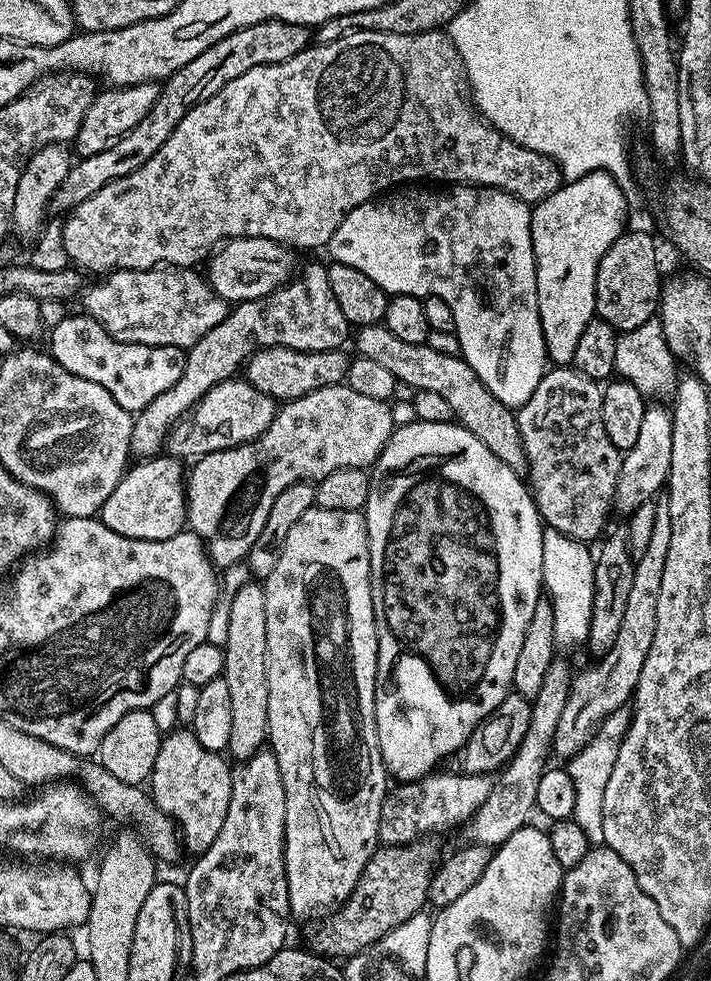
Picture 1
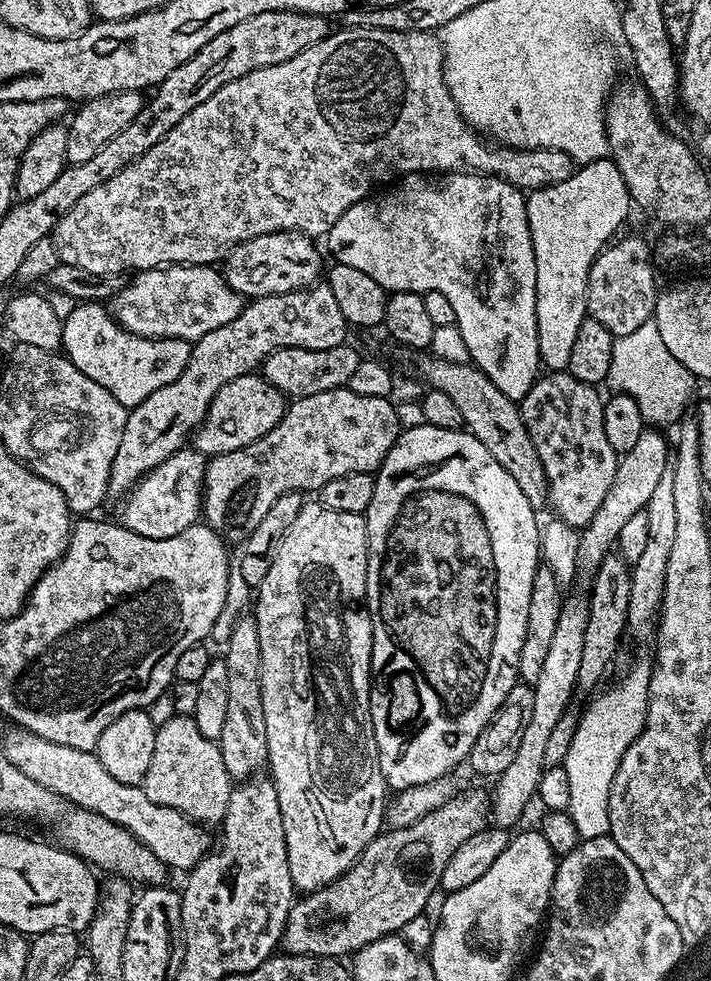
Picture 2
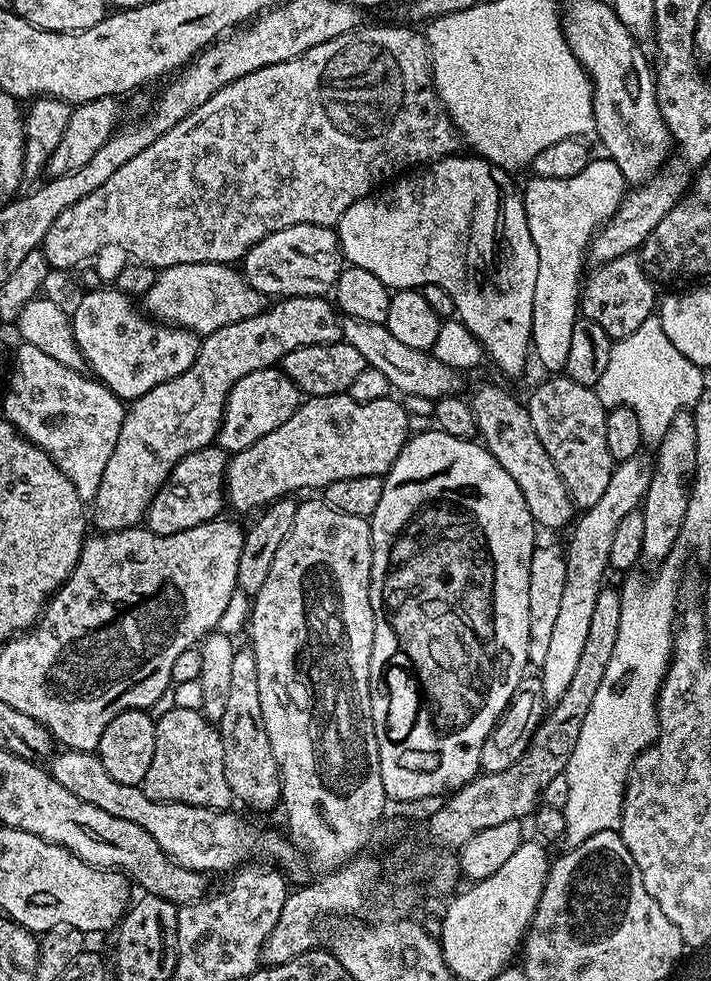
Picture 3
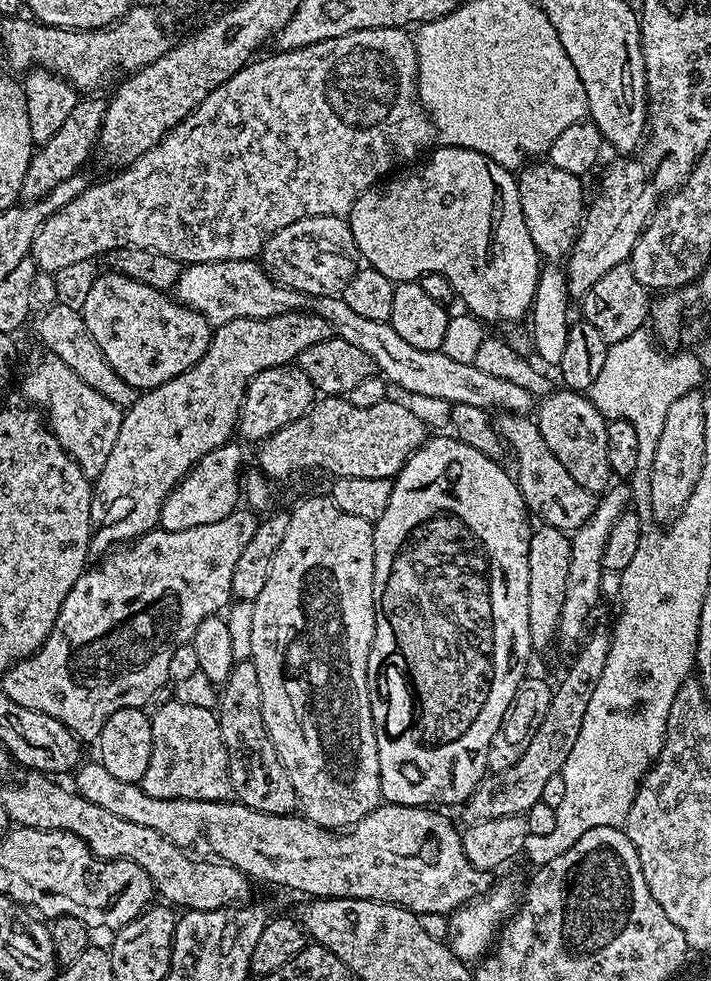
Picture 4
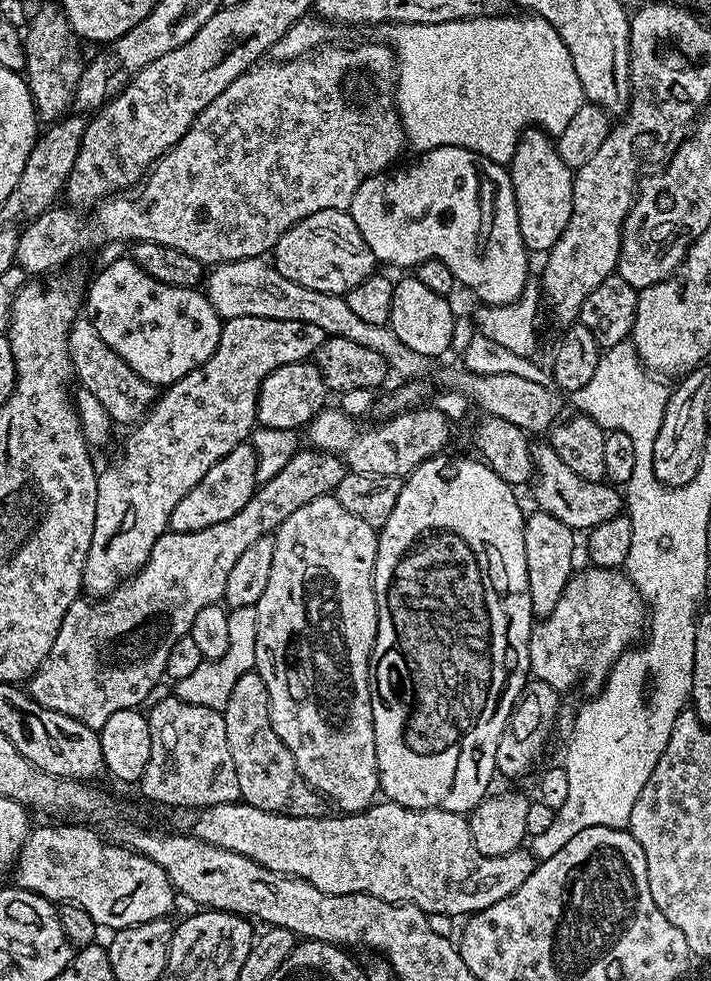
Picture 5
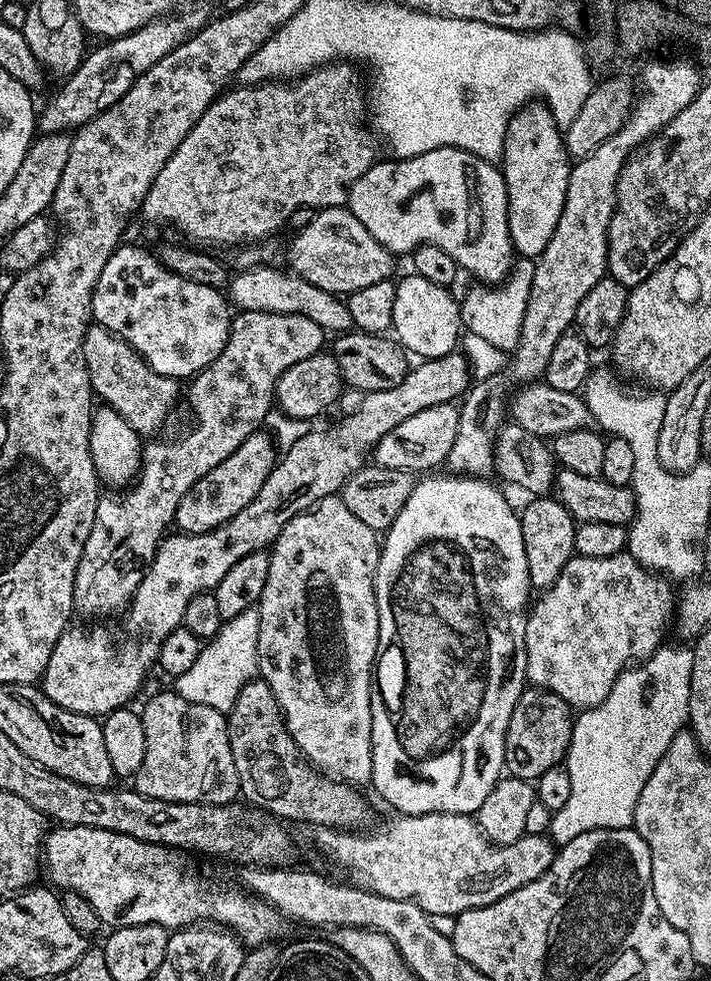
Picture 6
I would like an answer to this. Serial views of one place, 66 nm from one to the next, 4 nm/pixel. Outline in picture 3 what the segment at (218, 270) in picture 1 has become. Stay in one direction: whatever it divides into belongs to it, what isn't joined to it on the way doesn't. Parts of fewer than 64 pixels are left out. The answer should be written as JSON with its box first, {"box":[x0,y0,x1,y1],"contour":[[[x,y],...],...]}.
{"box":[242,224,346,298],"contour":[[[299,224],[278,230],[249,250],[242,261],[246,282],[269,298],[286,296],[327,297],[335,289],[340,271],[346,267],[335,227],[326,224]]]}

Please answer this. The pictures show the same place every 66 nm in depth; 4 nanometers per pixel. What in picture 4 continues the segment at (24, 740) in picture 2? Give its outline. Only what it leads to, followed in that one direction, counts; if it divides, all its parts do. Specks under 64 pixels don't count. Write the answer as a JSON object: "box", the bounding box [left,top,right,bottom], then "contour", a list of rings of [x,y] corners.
{"box":[74,762,494,917],"contour":[[[99,762],[81,763],[75,769],[74,776],[75,791],[86,798],[86,802],[94,802],[94,806],[102,806],[102,810],[110,810],[110,814],[126,818],[126,822],[150,826],[150,830],[158,830],[158,834],[170,838],[170,842],[189,853],[222,860],[225,864],[242,870],[253,881],[265,880],[268,884],[281,884],[284,888],[305,892],[305,897],[308,898],[381,900],[384,904],[398,904],[427,917],[426,915],[440,916],[443,912],[451,914],[457,908],[479,900],[494,884],[493,873],[478,870],[470,862],[470,858],[466,858],[461,829],[456,829],[440,813],[443,811],[433,810],[428,806],[411,808],[405,804],[384,802],[351,828],[336,831],[318,826],[300,814],[266,814],[239,802],[150,798],[150,794],[146,794],[140,784],[114,778],[114,774],[110,774],[110,770],[106,770],[106,766]]]}

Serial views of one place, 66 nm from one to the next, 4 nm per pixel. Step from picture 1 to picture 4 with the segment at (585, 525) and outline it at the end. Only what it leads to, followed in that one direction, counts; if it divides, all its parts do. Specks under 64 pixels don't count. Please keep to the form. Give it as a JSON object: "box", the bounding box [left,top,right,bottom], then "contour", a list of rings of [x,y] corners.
{"box":[534,390,613,494],"contour":[[[567,390],[552,391],[549,396],[539,401],[534,419],[542,430],[542,438],[546,438],[546,446],[554,450],[554,458],[558,458],[562,466],[566,466],[570,478],[574,478],[578,486],[594,494],[603,493],[609,487],[613,474],[610,470],[610,458],[606,458],[608,421],[592,405],[585,393]]]}

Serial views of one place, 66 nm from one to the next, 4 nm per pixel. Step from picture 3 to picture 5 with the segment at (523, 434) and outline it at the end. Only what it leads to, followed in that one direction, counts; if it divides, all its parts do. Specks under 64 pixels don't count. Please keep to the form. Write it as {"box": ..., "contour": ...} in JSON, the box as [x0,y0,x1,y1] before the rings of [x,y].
{"box":[531,444,621,530],"contour":[[[532,444],[532,466],[534,483],[531,488],[533,487],[532,492],[536,495],[535,507],[546,514],[554,514],[558,522],[566,522],[566,526],[574,530],[587,530],[621,515],[621,489],[604,480],[583,480],[578,474],[574,474],[574,470],[570,470],[570,466],[566,466],[566,462],[562,462],[562,458],[558,458],[551,444]]]}

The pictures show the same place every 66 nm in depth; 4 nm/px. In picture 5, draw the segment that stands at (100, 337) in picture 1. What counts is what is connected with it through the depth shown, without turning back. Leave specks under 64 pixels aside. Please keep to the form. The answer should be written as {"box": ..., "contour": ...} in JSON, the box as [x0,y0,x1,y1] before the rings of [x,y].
{"box":[86,258,222,386],"contour":[[[130,258],[113,262],[93,276],[92,285],[86,288],[87,319],[91,320],[94,330],[98,330],[102,342],[106,342],[106,346],[110,346],[110,350],[122,357],[132,367],[134,374],[146,382],[157,386],[178,382],[214,354],[220,341],[222,317],[216,313],[203,291],[166,286],[166,282],[150,278],[150,274],[146,274],[146,270],[142,270]]]}

